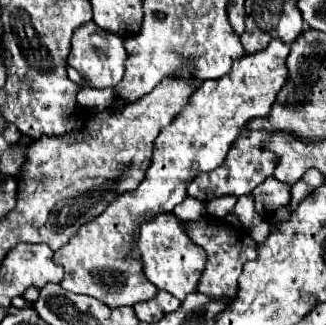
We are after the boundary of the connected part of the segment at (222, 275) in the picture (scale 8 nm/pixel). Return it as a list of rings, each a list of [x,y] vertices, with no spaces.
[[[203,215],[203,221],[187,221],[183,225],[187,225],[187,235],[191,237],[191,241],[195,241],[195,245],[203,247],[207,253],[207,263],[201,273],[197,291],[213,297],[215,301],[233,301],[243,265],[249,259],[257,257],[257,243],[249,235],[239,235],[229,225],[219,225],[219,219],[215,219],[213,215]]]

